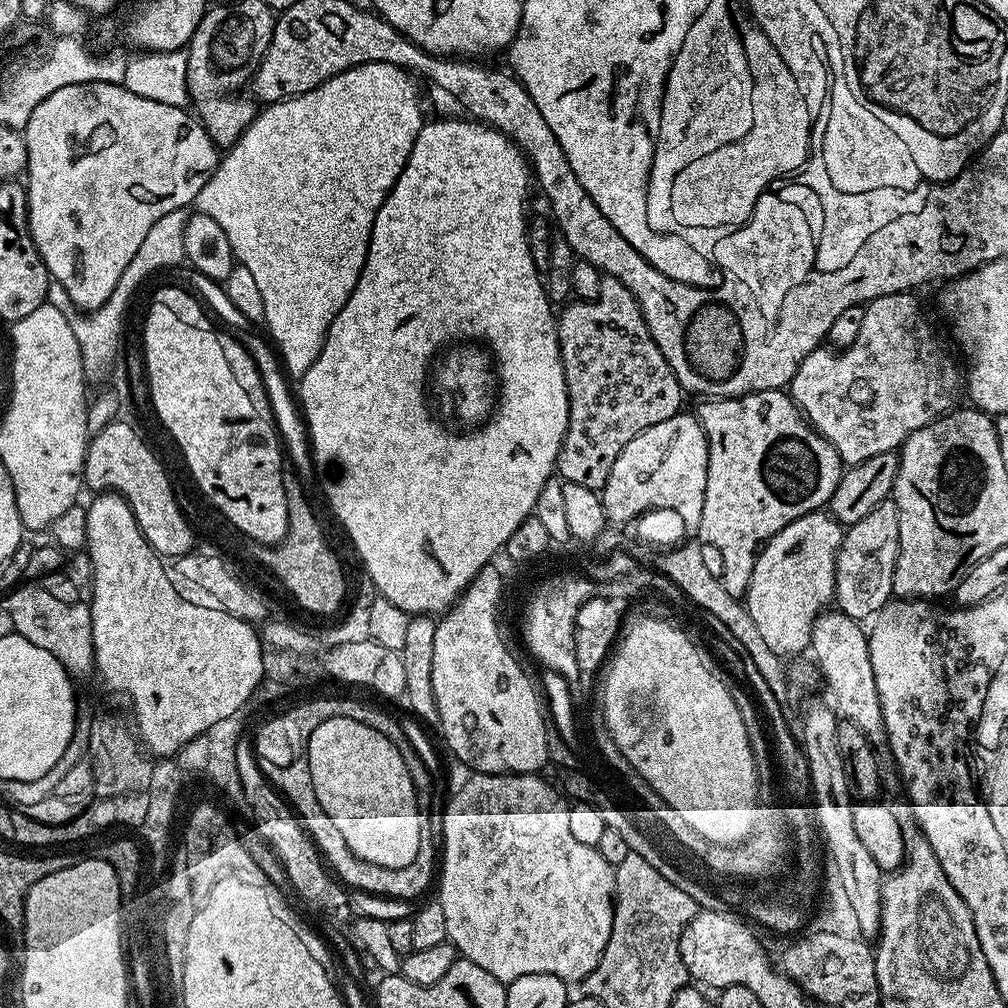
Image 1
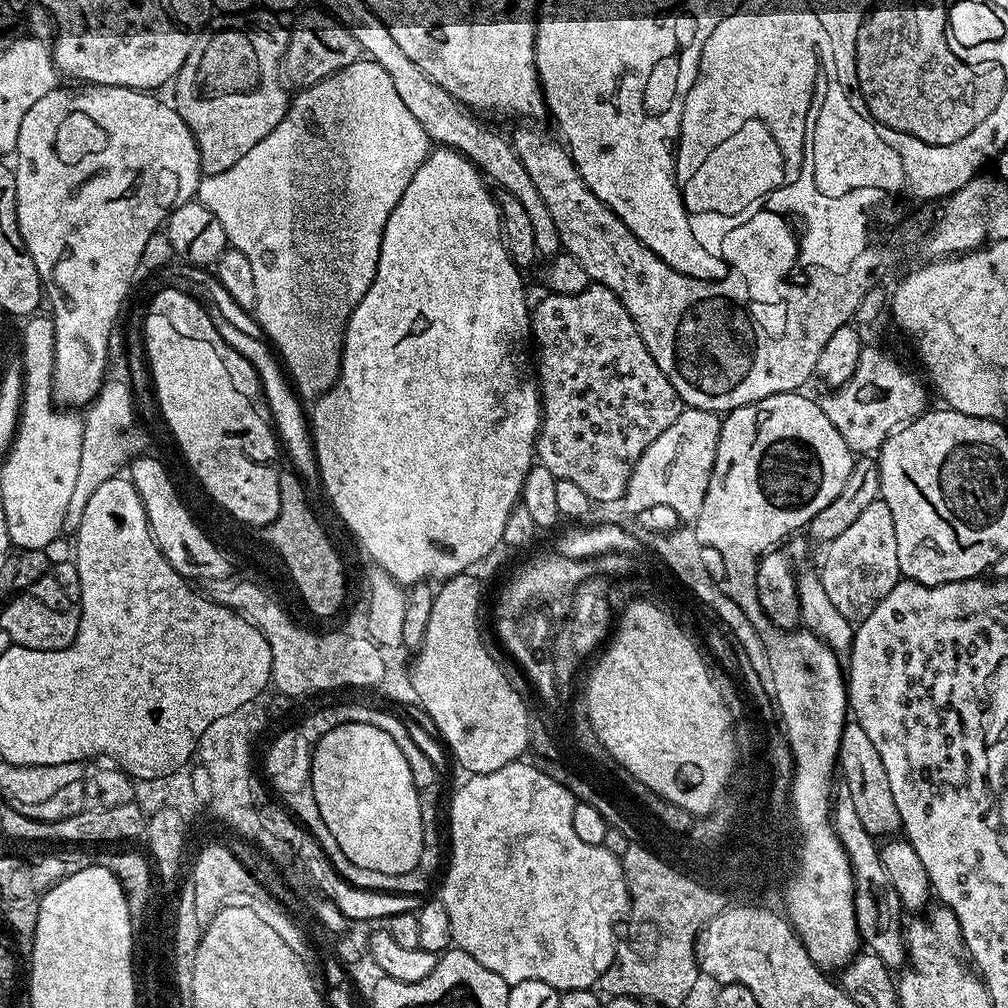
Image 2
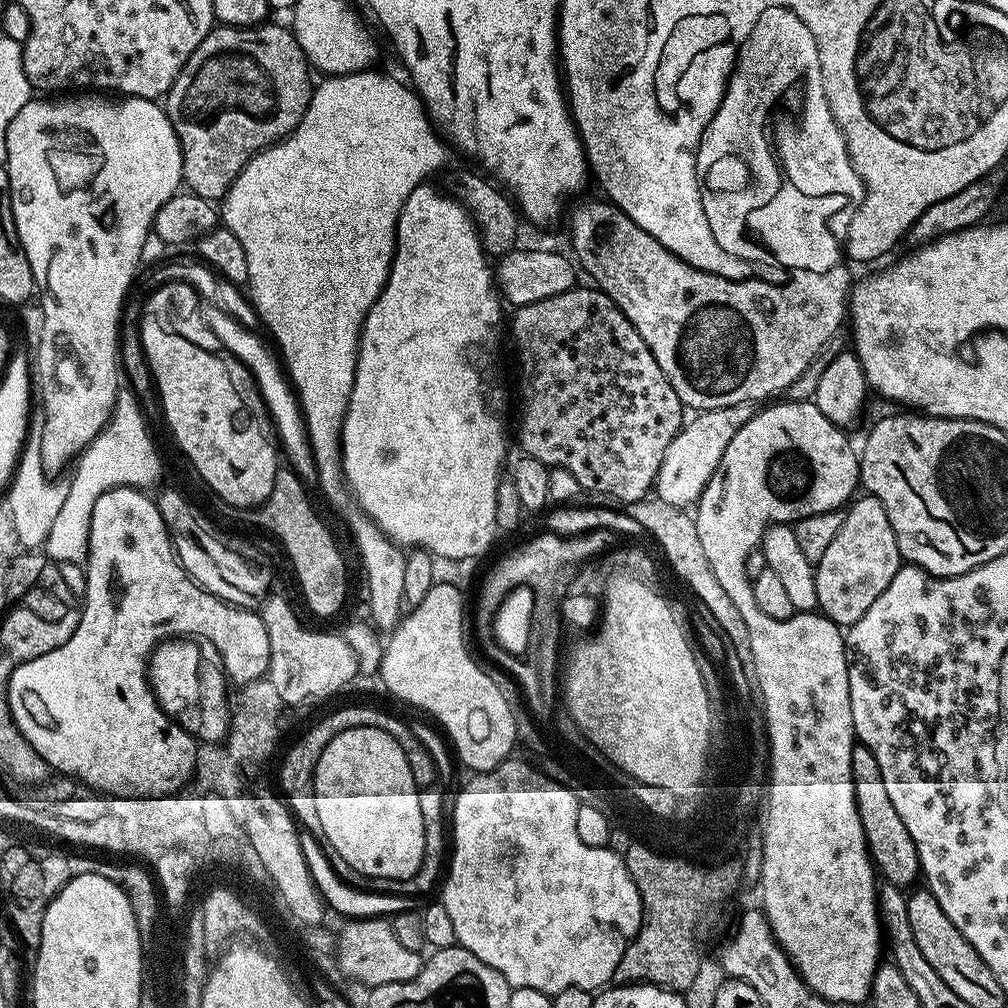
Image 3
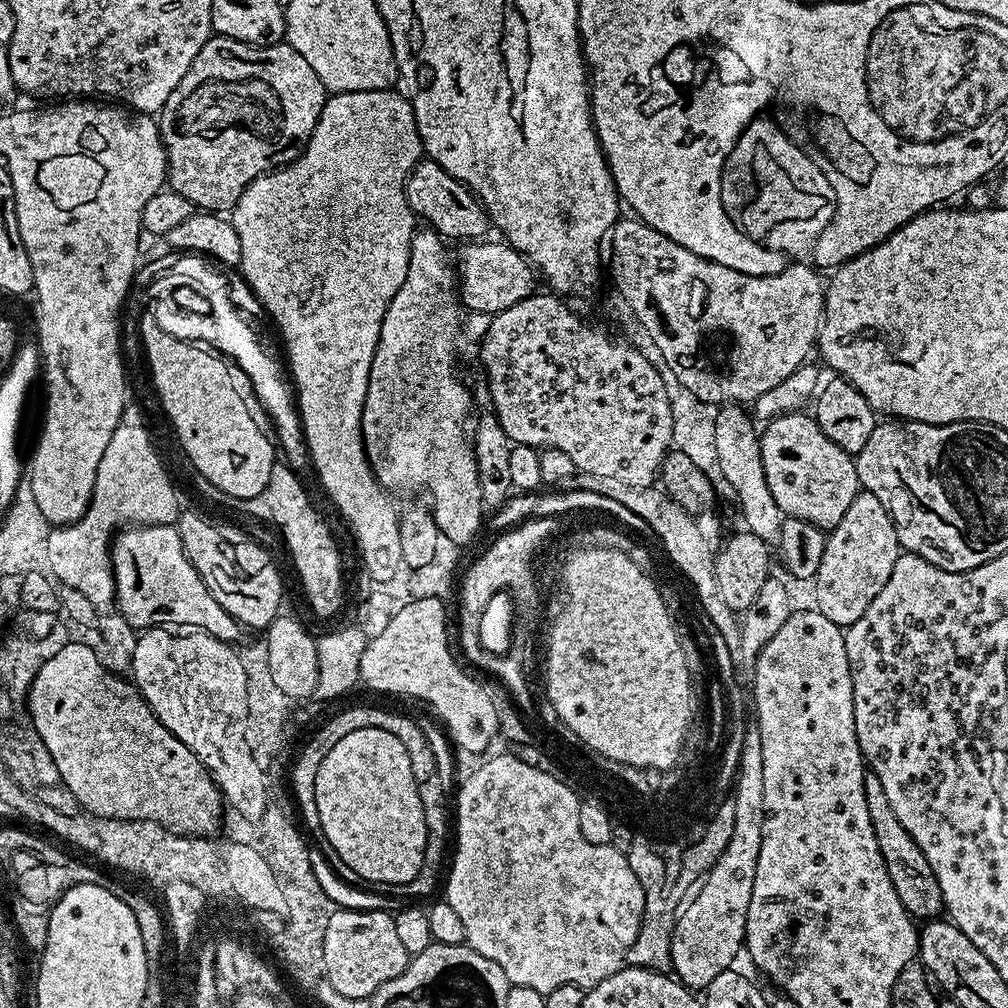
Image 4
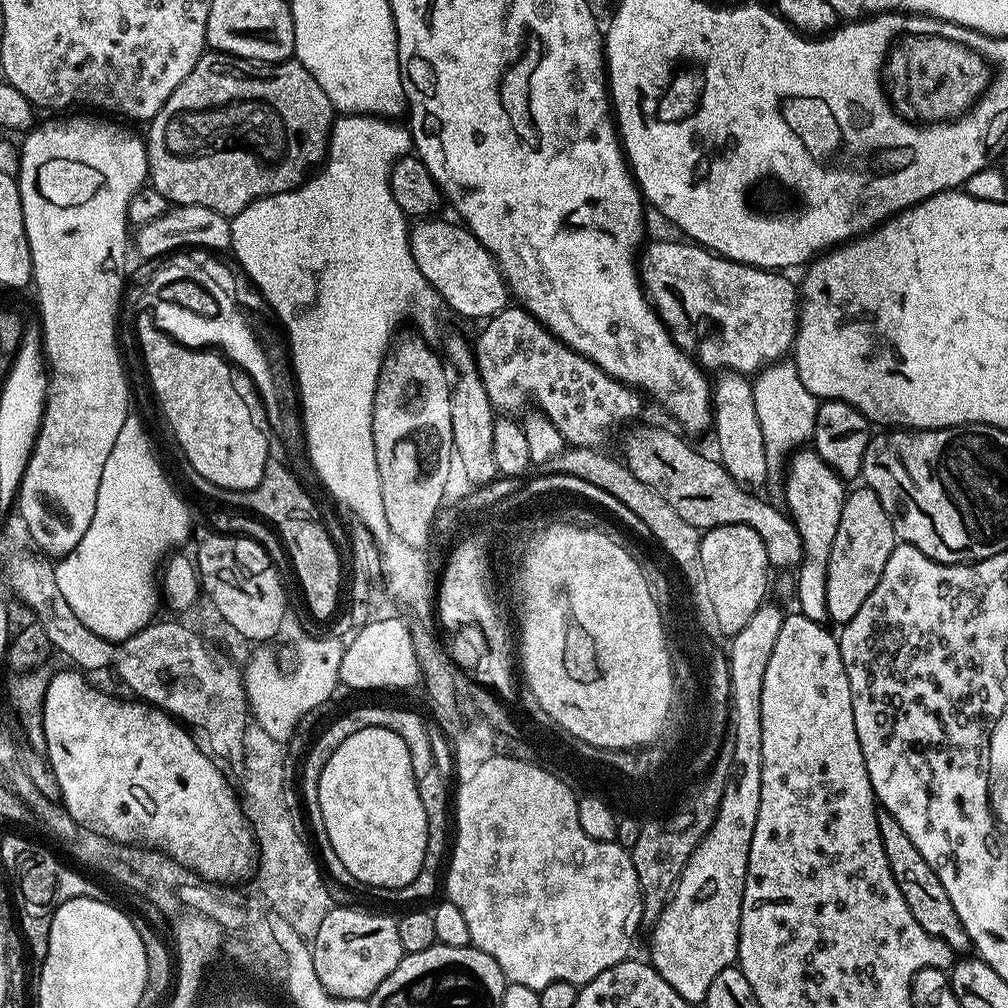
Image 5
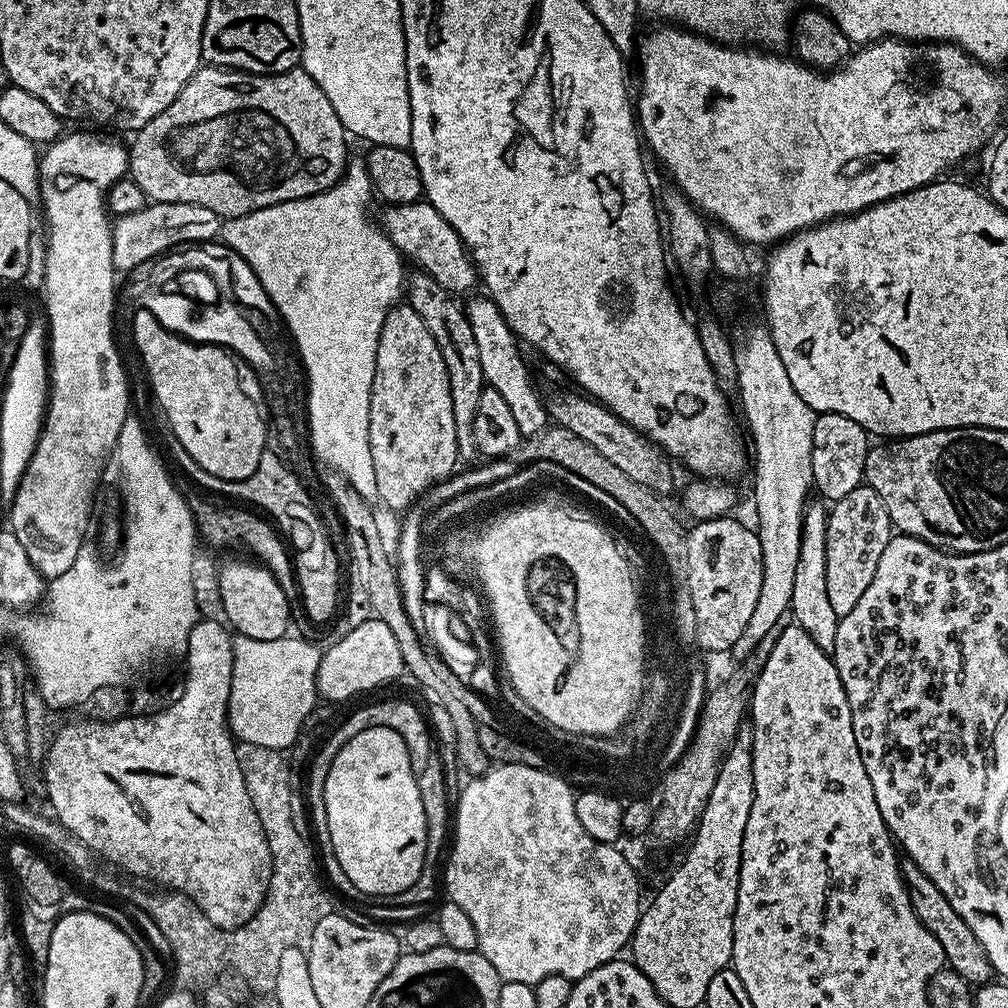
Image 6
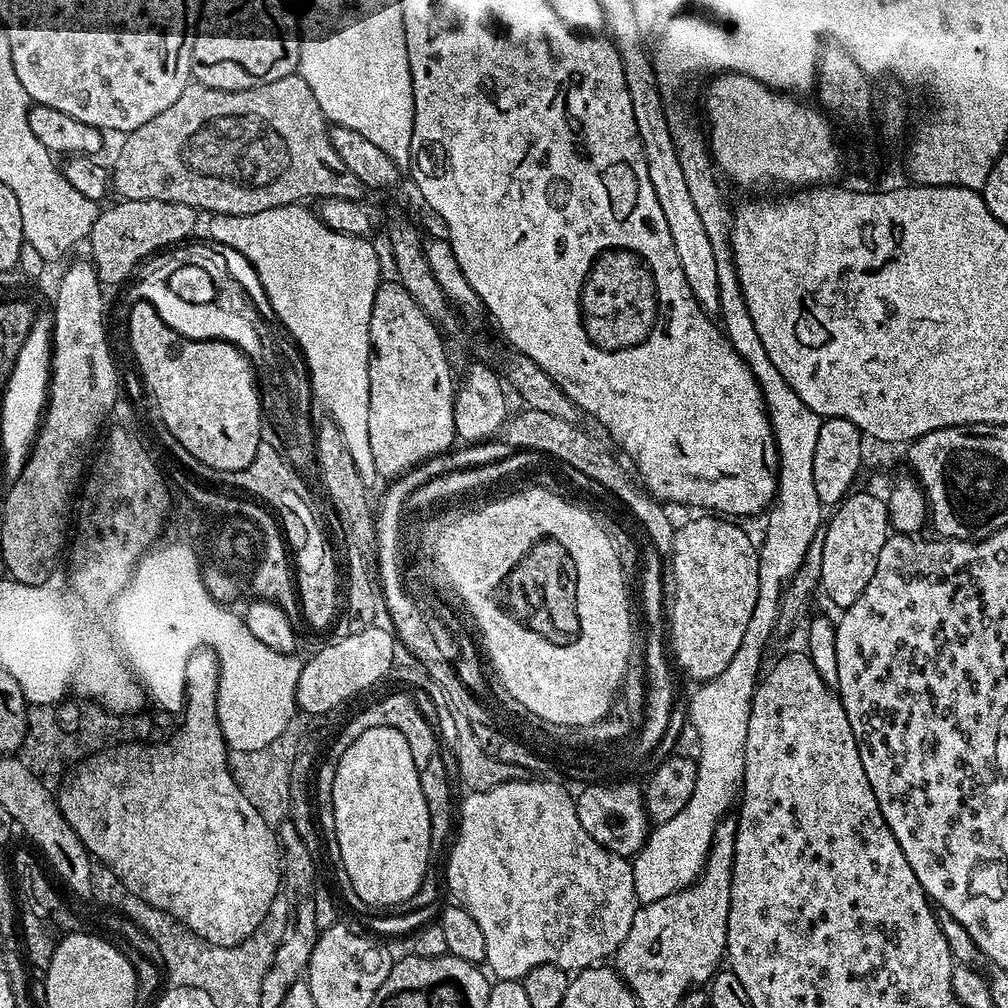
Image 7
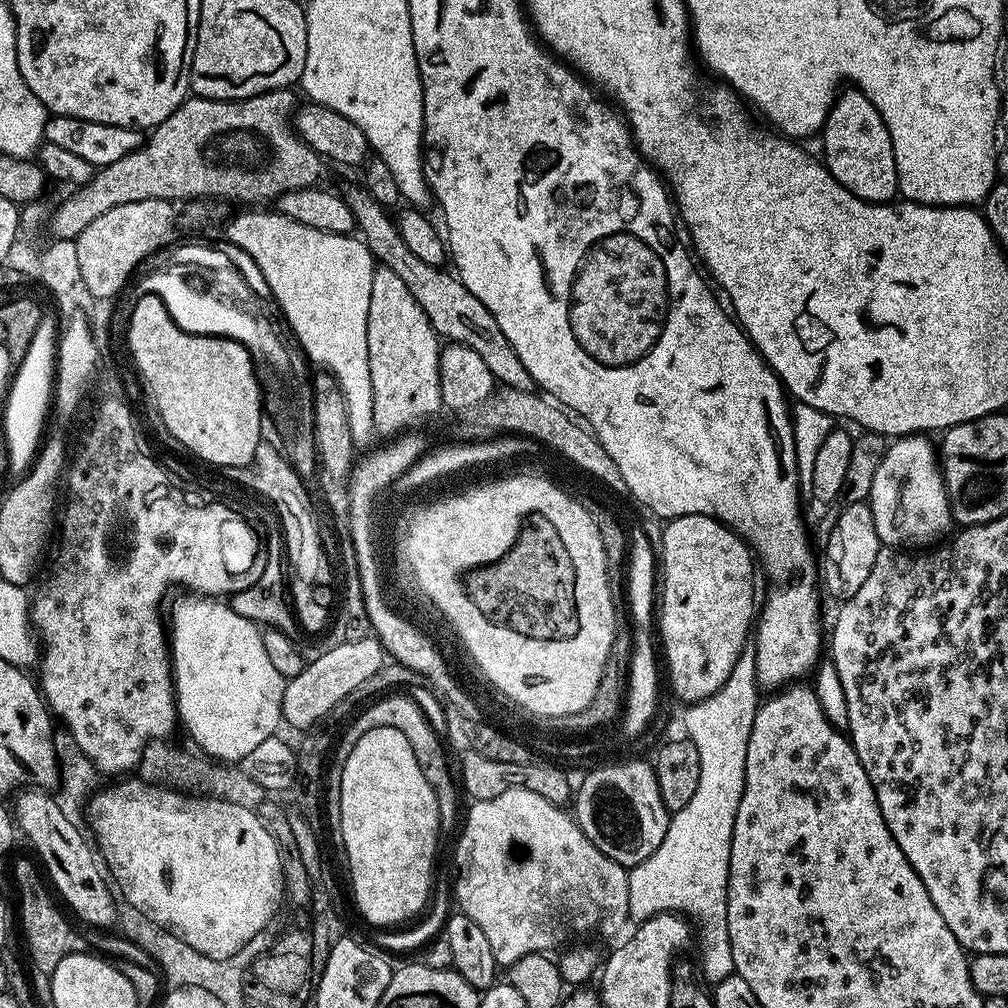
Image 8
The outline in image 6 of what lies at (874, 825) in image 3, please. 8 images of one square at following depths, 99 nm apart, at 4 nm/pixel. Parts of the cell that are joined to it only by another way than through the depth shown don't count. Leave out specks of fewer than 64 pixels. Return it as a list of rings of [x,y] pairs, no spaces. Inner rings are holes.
[[[901,859],[900,875],[903,876],[904,884],[908,888],[908,897],[910,904],[914,906],[914,914],[918,914],[922,926],[926,926],[926,930],[930,930],[930,934],[938,938],[947,967],[962,974],[962,978],[966,978],[966,982],[973,986],[993,983],[992,963],[982,942],[974,938],[974,930],[970,930],[970,926],[962,922],[958,910],[954,910],[954,906],[946,902],[946,894],[942,894],[942,890],[938,890],[938,886],[934,886],[934,882],[930,882],[930,878],[926,878],[926,874],[922,874],[922,870],[910,859]]]

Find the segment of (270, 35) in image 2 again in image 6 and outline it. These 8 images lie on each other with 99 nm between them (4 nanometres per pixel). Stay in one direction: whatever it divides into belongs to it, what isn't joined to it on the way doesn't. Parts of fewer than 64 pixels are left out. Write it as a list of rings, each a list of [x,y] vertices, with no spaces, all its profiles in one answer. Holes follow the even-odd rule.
[[[201,66],[196,73],[182,86],[178,98],[162,110],[146,126],[142,126],[139,132],[131,137],[132,144],[128,148],[128,172],[138,186],[142,186],[142,194],[149,201],[158,204],[193,204],[194,206],[206,206],[206,210],[214,210],[222,218],[233,220],[239,216],[250,214],[259,208],[274,206],[278,202],[290,202],[298,198],[313,196],[334,187],[345,172],[348,171],[350,153],[348,153],[349,133],[345,132],[338,114],[334,114],[334,106],[330,106],[330,98],[322,91],[322,86],[310,78],[310,74],[303,67],[297,66],[289,72],[276,72],[273,76],[255,76],[252,72],[240,72],[237,68],[218,68],[215,66]]]

